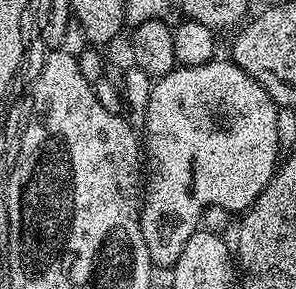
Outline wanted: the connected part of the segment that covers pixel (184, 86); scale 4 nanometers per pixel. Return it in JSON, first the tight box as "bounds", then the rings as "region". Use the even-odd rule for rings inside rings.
{"bounds":[141,60,279,268],"region":[[[231,60],[177,66],[152,83],[150,99],[143,113],[141,231],[143,244],[147,244],[154,267],[172,268],[176,264],[187,240],[199,229],[206,209],[218,205],[220,209],[230,212],[244,212],[259,196],[259,192],[263,192],[279,165],[275,128],[278,109],[259,83]]]}

